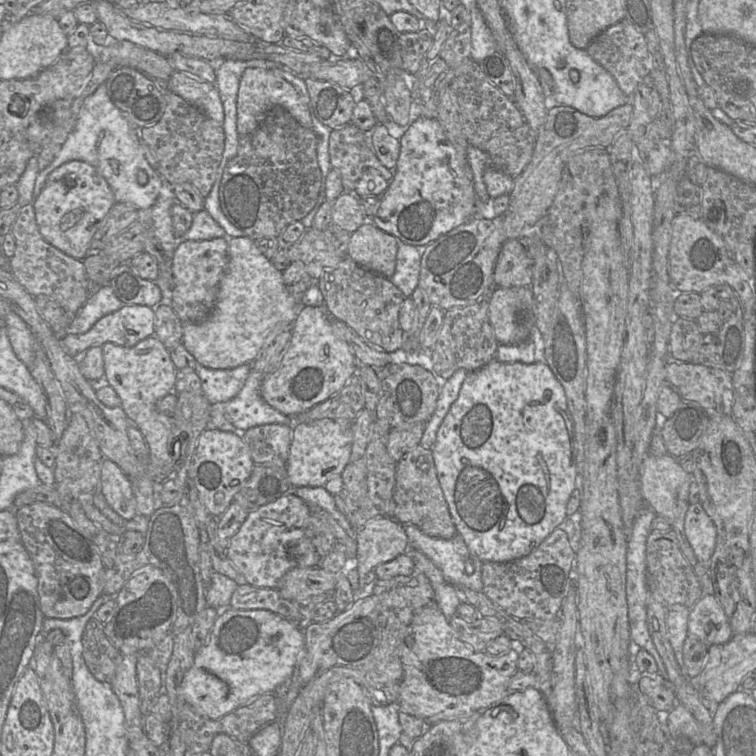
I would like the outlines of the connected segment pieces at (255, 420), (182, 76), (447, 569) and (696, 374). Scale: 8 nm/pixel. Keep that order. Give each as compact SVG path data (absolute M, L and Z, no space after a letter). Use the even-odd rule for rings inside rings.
M250 370L241 391L222 406L226 419L237 429L246 431L266 424L285 424L293 426L293 417L286 416L272 408L261 396L260 386L264 375Z
M173 71L166 82L166 87L200 109L210 119L223 124L224 108L214 83L193 77L185 72Z
M413 524L403 525L410 548L426 555L442 572L444 578L454 587L482 591L481 560L473 556L459 535L451 539L431 537ZM467 560L473 562L473 573L465 572Z
M668 361L665 366L665 385L674 389L682 400L698 403L709 419L731 415L735 398L731 374L700 364Z

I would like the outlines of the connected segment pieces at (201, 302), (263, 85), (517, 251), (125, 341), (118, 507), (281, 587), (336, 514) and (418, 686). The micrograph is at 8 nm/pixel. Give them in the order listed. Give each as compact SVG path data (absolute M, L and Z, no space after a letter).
M227 238L178 241L172 257L173 290L170 306L183 324L201 322L214 308L219 283L228 263Z
M247 68L241 77L237 94L237 132L239 137L251 134L274 107L287 110L302 126L312 129L310 111L295 87L271 70Z
M519 239L504 242L497 257L493 285L496 288L530 287L532 260Z
M124 305L119 310L98 320L93 327L83 334L67 333L61 338L66 353L79 358L84 352L94 346L102 347L105 343L114 343L118 346L133 347L141 340L154 335L155 308L141 305Z
M104 458L101 465L101 489L107 504L125 521L137 515L136 499L130 479L112 461Z
M319 567L293 568L279 581L277 591L290 601L300 601L309 596L334 591L335 575Z
M297 487L292 488L294 495L302 498L311 509L320 509L329 513L337 520L342 529L351 537L355 537L355 530L344 516L339 511L335 504L334 496L331 495L324 487Z
M435 602L435 604L426 606L415 615L399 645L399 657L404 675L396 703L400 711L421 719L427 725L433 725L444 720L466 718L474 713L482 712L509 694L509 682L518 670L519 654L511 648L502 655L494 656L485 651L474 651L460 640Z

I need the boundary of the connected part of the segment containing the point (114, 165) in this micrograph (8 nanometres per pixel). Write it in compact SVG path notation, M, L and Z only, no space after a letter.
M100 85L92 95L84 100L76 123L54 160L38 173L33 191L34 199L40 195L48 176L54 170L69 161L78 160L90 164L104 177L113 191L116 202L131 204L139 211L149 211L160 194L164 193L167 184L145 158L138 130L132 125L127 115L112 102L107 93L106 85Z

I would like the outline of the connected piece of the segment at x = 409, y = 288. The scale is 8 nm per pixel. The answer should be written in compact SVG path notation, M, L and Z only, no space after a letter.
M398 239L396 268L389 279L402 293L411 297L419 285L421 255L417 247L406 244Z

